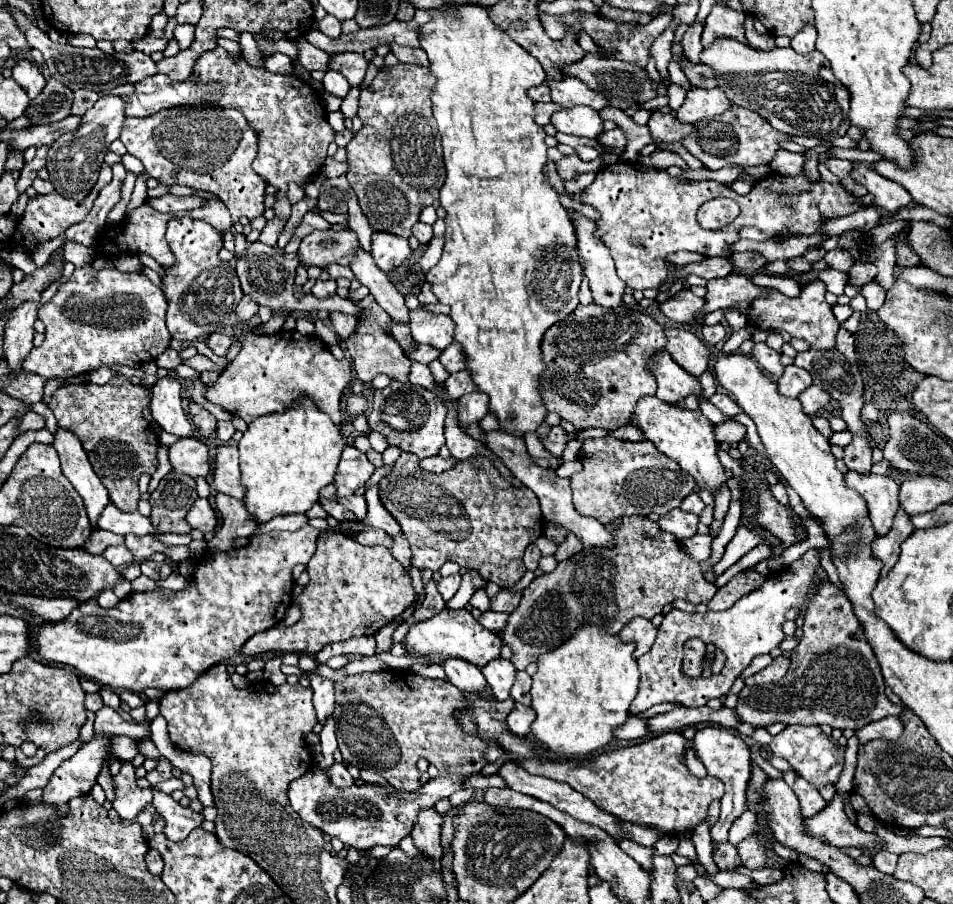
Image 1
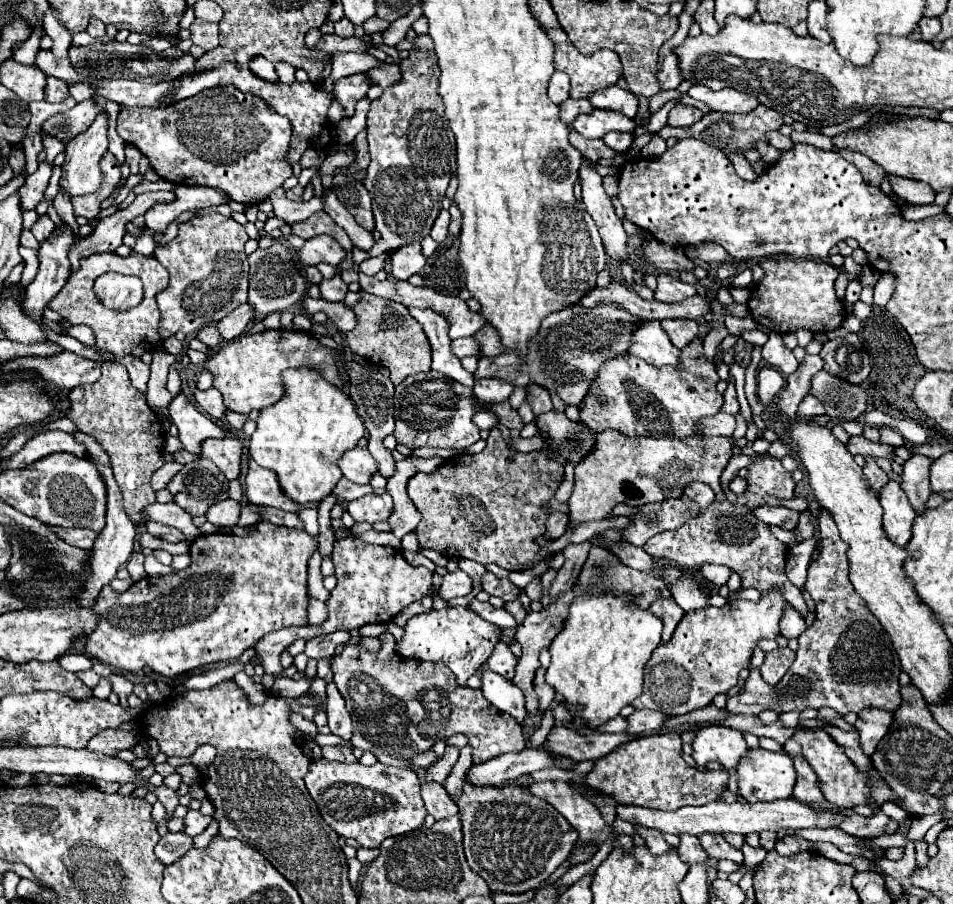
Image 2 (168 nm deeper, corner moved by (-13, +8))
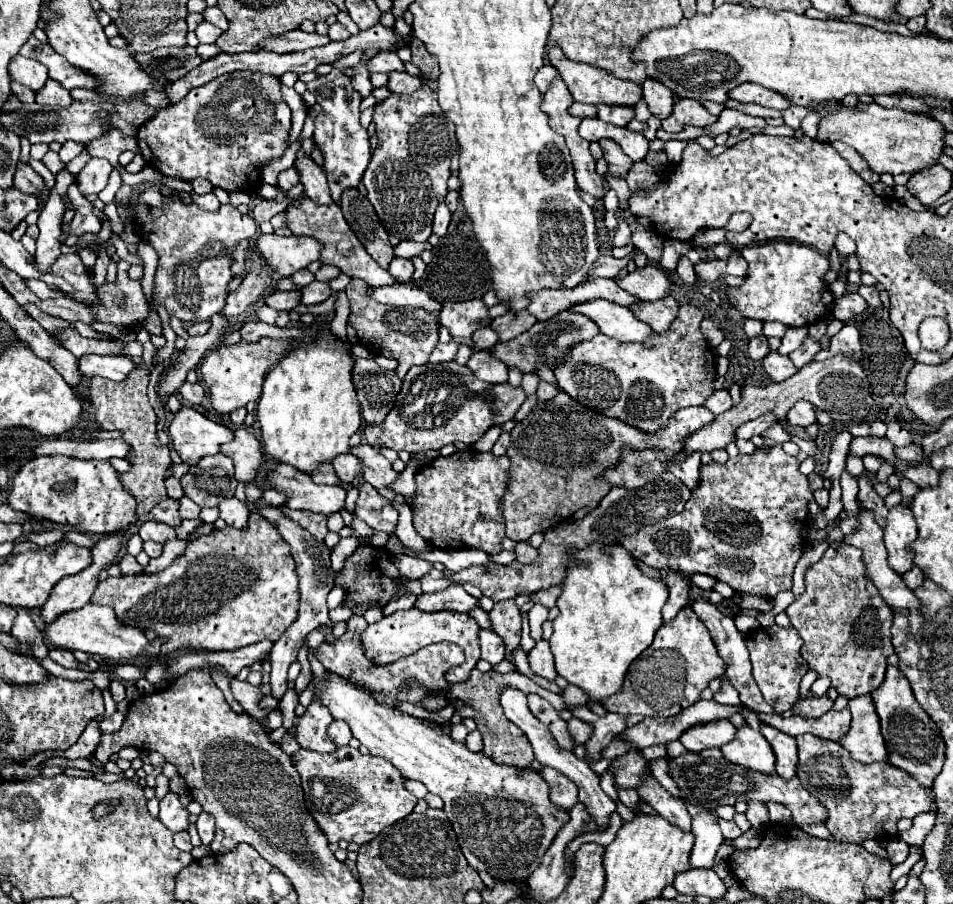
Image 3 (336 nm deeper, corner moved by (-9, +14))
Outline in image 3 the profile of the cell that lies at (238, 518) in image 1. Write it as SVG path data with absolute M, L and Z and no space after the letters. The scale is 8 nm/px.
M289 507L285 509L285 513L293 521L297 521L303 529L307 529L309 533L313 533L317 541L325 539L325 535L327 535L327 515L313 513L313 511L293 511Z

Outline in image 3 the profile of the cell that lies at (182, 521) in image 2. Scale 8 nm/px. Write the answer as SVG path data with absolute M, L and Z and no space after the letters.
M181 497L179 503L181 503L181 517L183 519L199 519L201 507L197 503L193 503L189 497Z

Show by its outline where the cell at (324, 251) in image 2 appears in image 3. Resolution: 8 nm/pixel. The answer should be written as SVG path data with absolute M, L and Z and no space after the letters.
M275 233L259 235L253 247L279 277L291 277L295 271L305 269L319 259L321 251L321 243L311 237L279 237Z

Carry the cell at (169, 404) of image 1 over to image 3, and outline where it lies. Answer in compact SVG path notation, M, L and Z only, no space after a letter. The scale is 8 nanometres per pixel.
M181 407L169 425L173 449L179 453L183 463L197 465L199 459L217 455L219 445L233 441L233 431L225 425L209 421L191 407Z

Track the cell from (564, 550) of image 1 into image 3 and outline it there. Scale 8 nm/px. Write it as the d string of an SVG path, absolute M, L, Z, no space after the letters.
M555 585L555 587L549 587L549 589L543 589L543 591L533 593L531 595L531 601L533 603L539 603L539 605L543 605L547 609L551 609L551 607L555 607L555 601L557 601L559 593L561 593L561 587Z

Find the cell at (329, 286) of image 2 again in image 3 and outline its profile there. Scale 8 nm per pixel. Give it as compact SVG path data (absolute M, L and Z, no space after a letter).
M313 281L311 285L307 285L307 287L301 289L301 299L299 299L299 303L305 305L305 307L309 307L309 305L319 305L319 303L323 303L325 299L329 299L329 295L331 295L331 289L329 289L327 283Z

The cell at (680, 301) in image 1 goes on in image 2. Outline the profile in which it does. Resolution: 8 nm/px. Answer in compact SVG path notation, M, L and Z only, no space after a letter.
M665 273L657 275L657 289L655 289L655 299L663 303L679 303L687 297L695 297L697 289L689 283L681 283L679 279L673 279Z

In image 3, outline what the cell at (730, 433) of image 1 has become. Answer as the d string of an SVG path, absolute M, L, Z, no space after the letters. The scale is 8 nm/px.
M559 391L553 401L539 403L511 431L511 445L507 449L511 469L507 491L499 501L499 509L505 517L505 535L515 541L527 541L533 533L543 533L567 521L583 507L597 507L611 489L609 481L601 477L603 469L613 469L619 463L623 447L637 451L653 447L663 453L661 461L669 461L681 451L689 433L709 425L713 419L715 415L705 407L685 407L673 413L665 429L651 435L633 429L629 423L599 415Z

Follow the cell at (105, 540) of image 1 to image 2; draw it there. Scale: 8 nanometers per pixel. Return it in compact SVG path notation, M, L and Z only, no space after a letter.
M55 527L55 533L67 543L71 545L77 545L81 549L91 549L95 539L97 539L97 533L95 531L89 531L89 529L61 529L61 527Z

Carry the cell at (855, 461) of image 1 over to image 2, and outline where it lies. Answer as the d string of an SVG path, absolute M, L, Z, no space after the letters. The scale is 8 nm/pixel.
M871 455L865 457L863 473L865 473L865 477L869 479L869 485L871 485L877 493L879 493L879 489L885 485L885 479L889 479L887 473L877 465L877 457L871 457Z

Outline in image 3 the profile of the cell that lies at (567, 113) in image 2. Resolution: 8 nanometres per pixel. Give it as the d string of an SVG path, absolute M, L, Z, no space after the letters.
M573 103L573 107L569 109L573 117L585 119L585 117L597 117L597 109L595 105L581 105L581 103Z

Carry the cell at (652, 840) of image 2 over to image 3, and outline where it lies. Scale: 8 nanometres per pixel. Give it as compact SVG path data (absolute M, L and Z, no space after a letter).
M617 789L619 791L619 799L631 809L631 811L635 811L635 813L639 813L637 811L637 803L639 803L639 795L637 793L633 793L633 789Z

